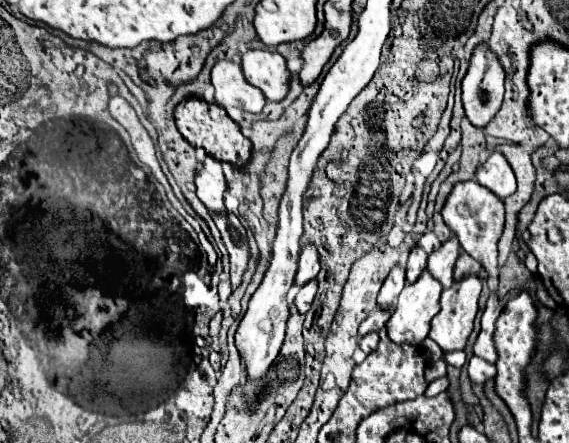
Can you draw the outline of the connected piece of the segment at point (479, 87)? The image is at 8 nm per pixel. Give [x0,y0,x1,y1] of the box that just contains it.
[462,45,504,125]

